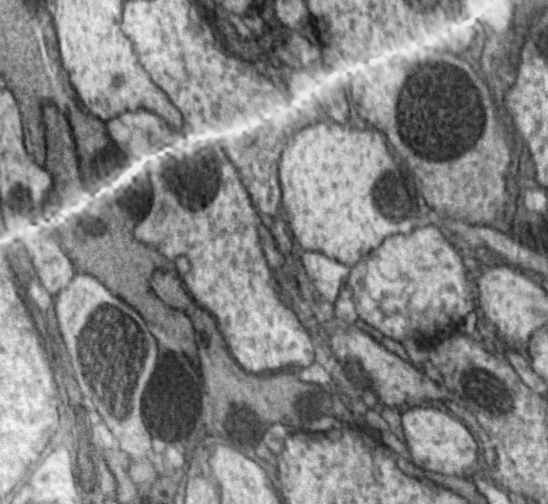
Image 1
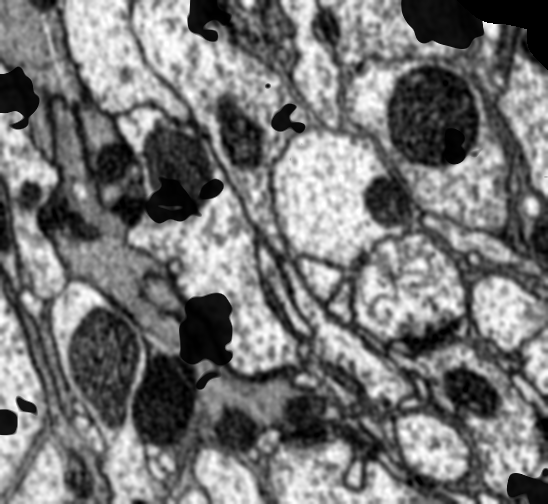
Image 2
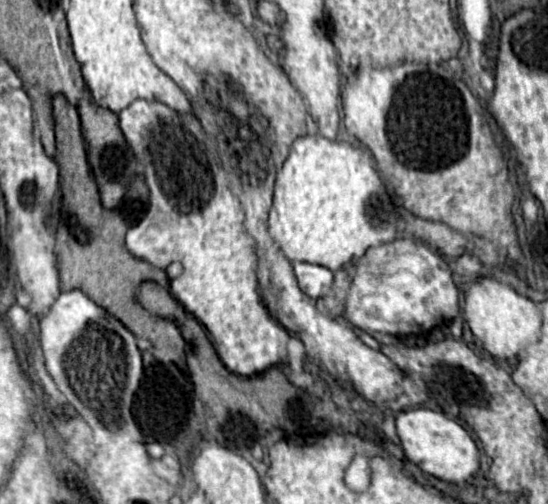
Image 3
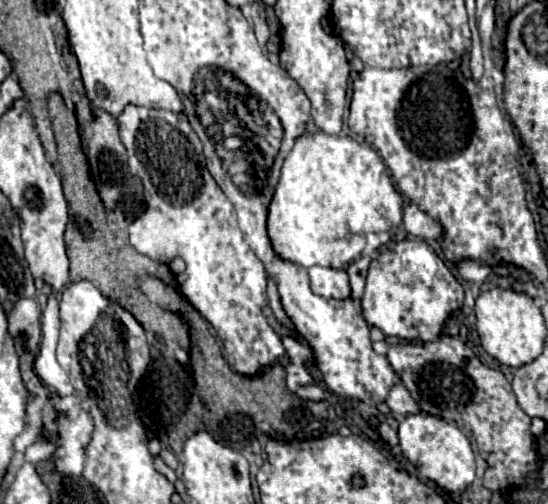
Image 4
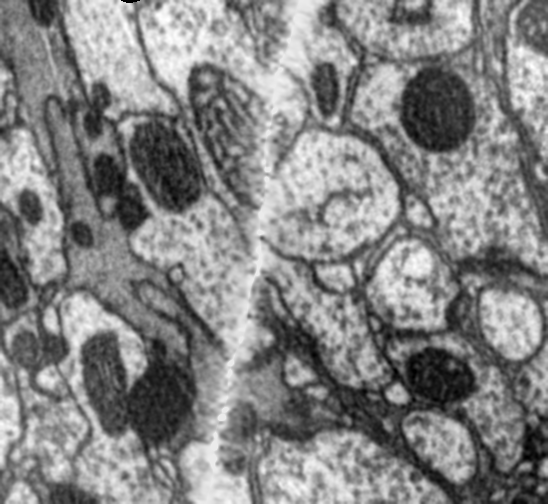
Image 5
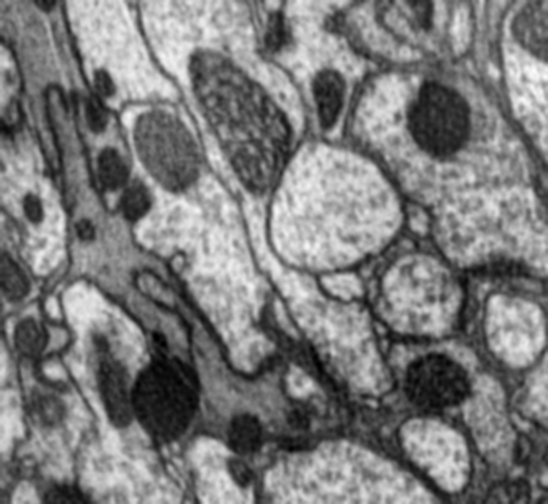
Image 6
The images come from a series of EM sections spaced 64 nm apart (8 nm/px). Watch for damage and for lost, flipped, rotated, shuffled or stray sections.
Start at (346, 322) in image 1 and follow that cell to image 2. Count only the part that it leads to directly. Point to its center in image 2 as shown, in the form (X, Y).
(341, 306)

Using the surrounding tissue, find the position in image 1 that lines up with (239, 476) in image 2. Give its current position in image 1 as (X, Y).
(247, 472)

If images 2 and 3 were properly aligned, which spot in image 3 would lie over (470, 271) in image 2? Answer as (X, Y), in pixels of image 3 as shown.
(463, 274)

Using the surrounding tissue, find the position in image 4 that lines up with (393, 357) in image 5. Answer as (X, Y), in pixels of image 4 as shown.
(391, 365)

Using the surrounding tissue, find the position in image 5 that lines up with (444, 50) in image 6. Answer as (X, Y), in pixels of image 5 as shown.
(445, 43)

